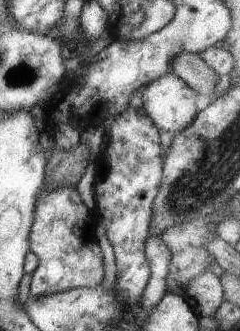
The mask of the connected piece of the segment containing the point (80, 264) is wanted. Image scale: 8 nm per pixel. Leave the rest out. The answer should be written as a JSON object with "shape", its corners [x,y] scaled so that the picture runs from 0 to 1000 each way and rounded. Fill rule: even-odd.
{"shape":[[[175,565],[154,580],[146,668],[121,704],[121,752],[163,776],[158,804],[129,822],[125,897],[188,897],[313,870],[388,873],[429,849],[433,782],[396,716],[404,653],[354,619],[321,565]]]}

